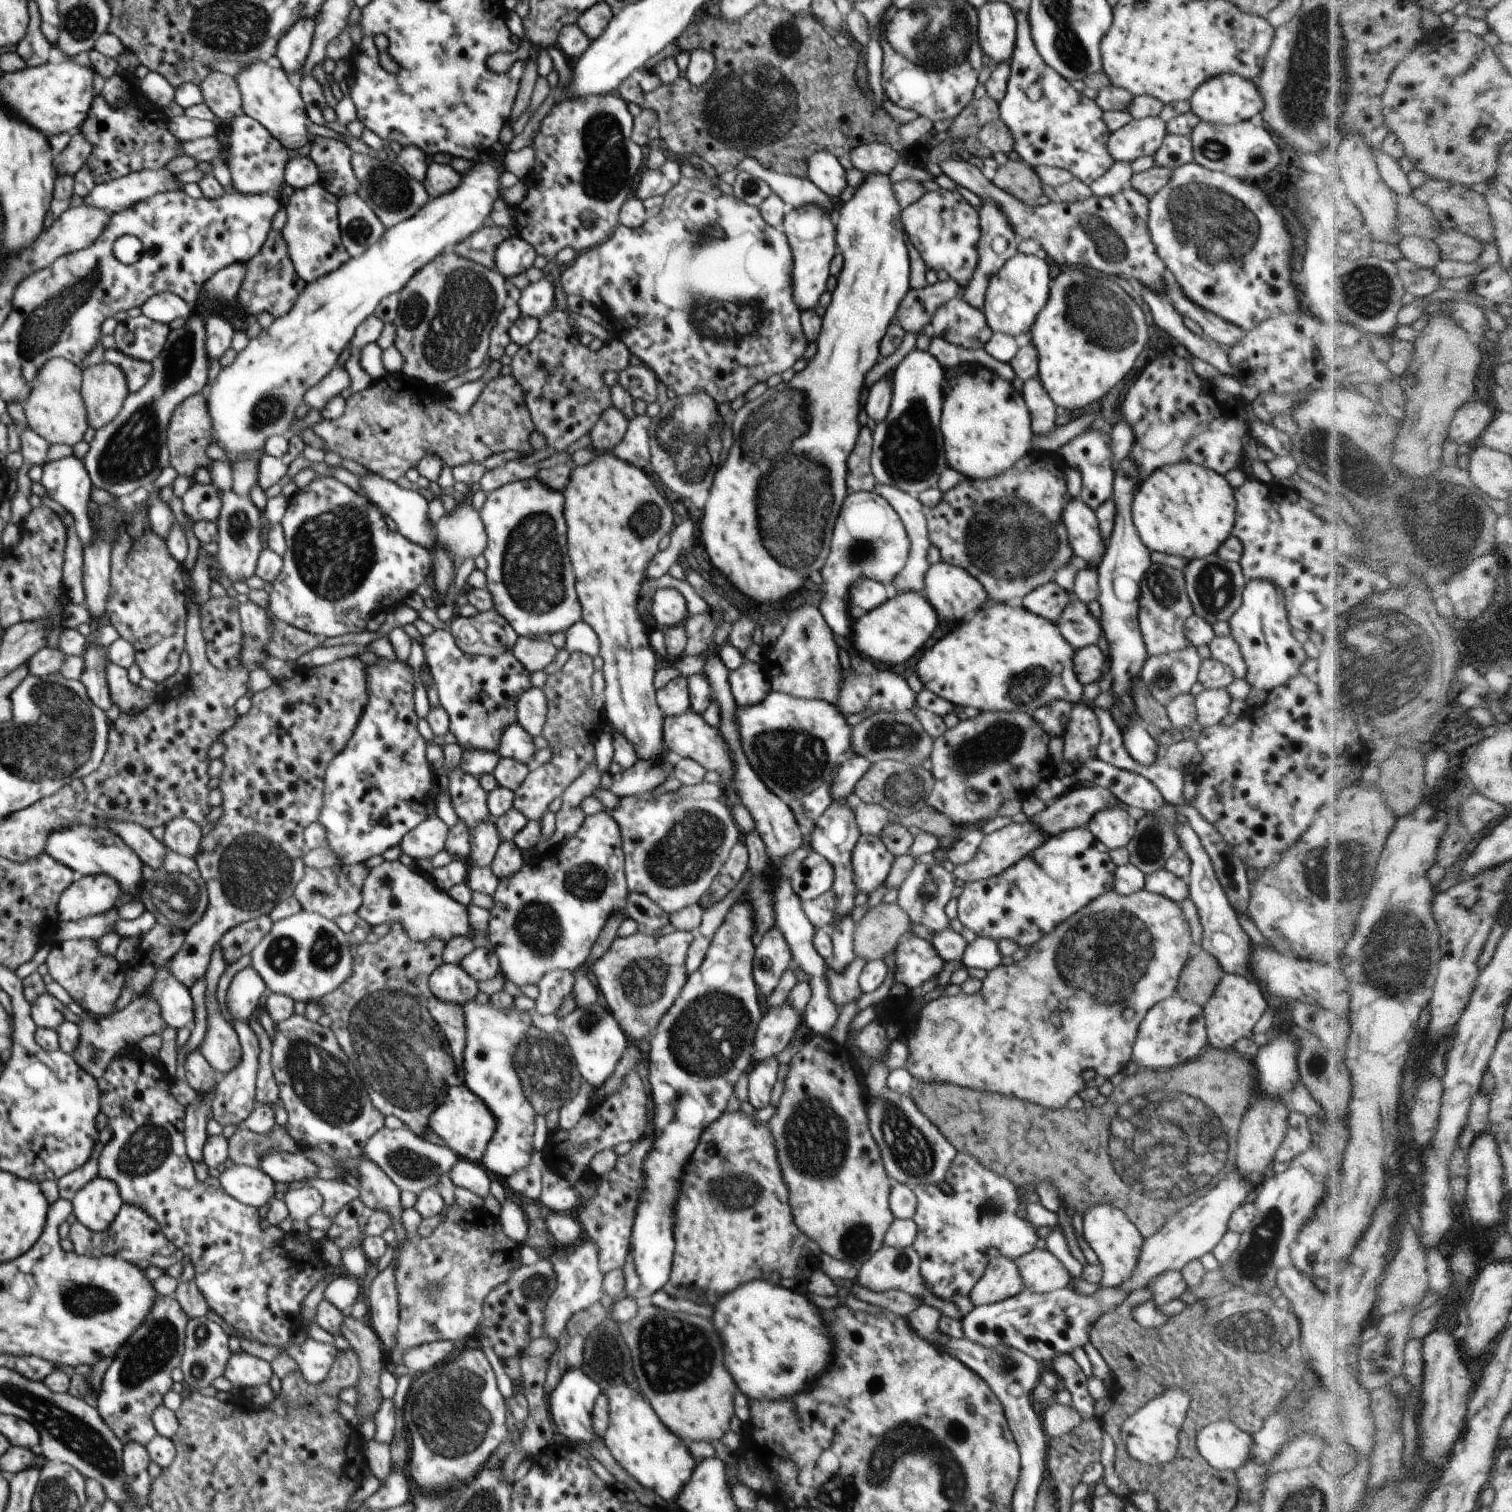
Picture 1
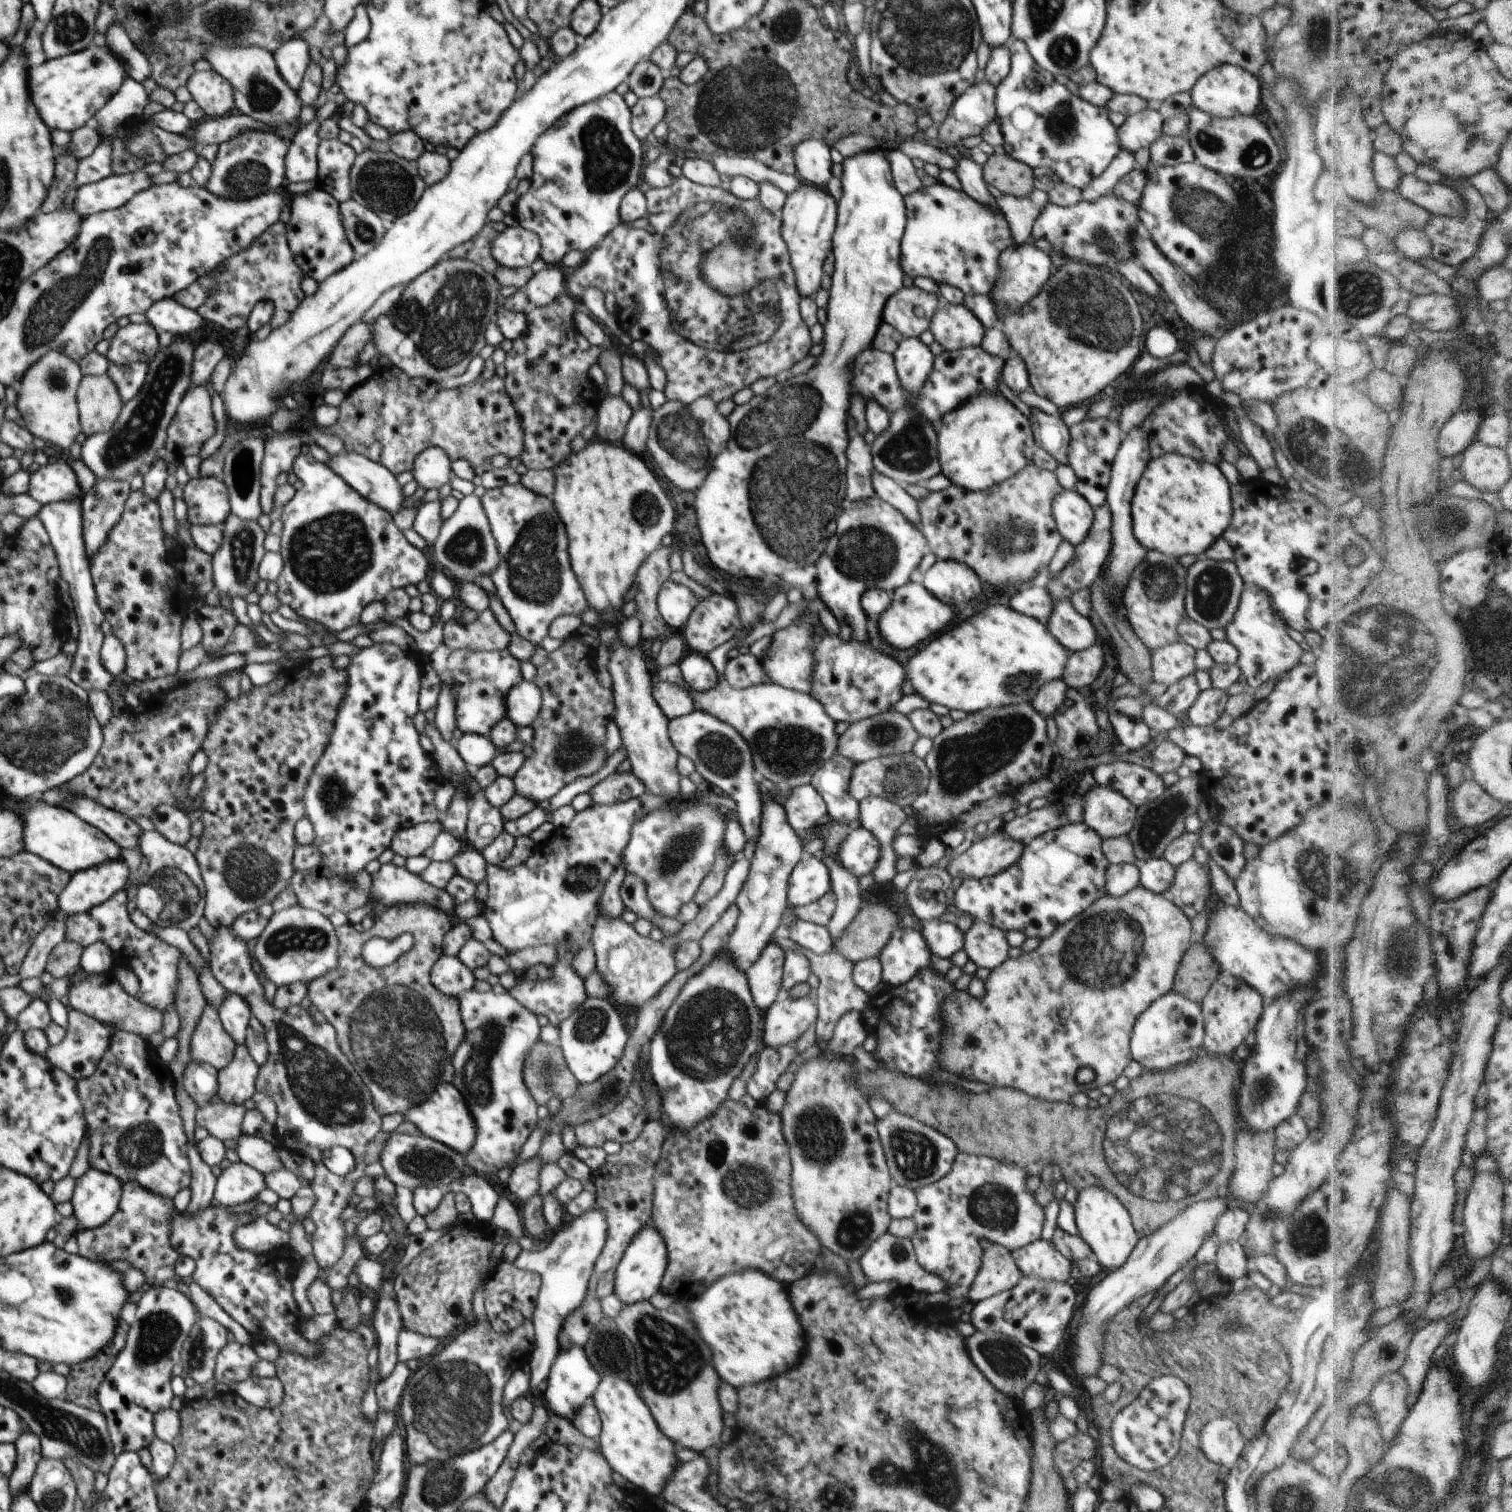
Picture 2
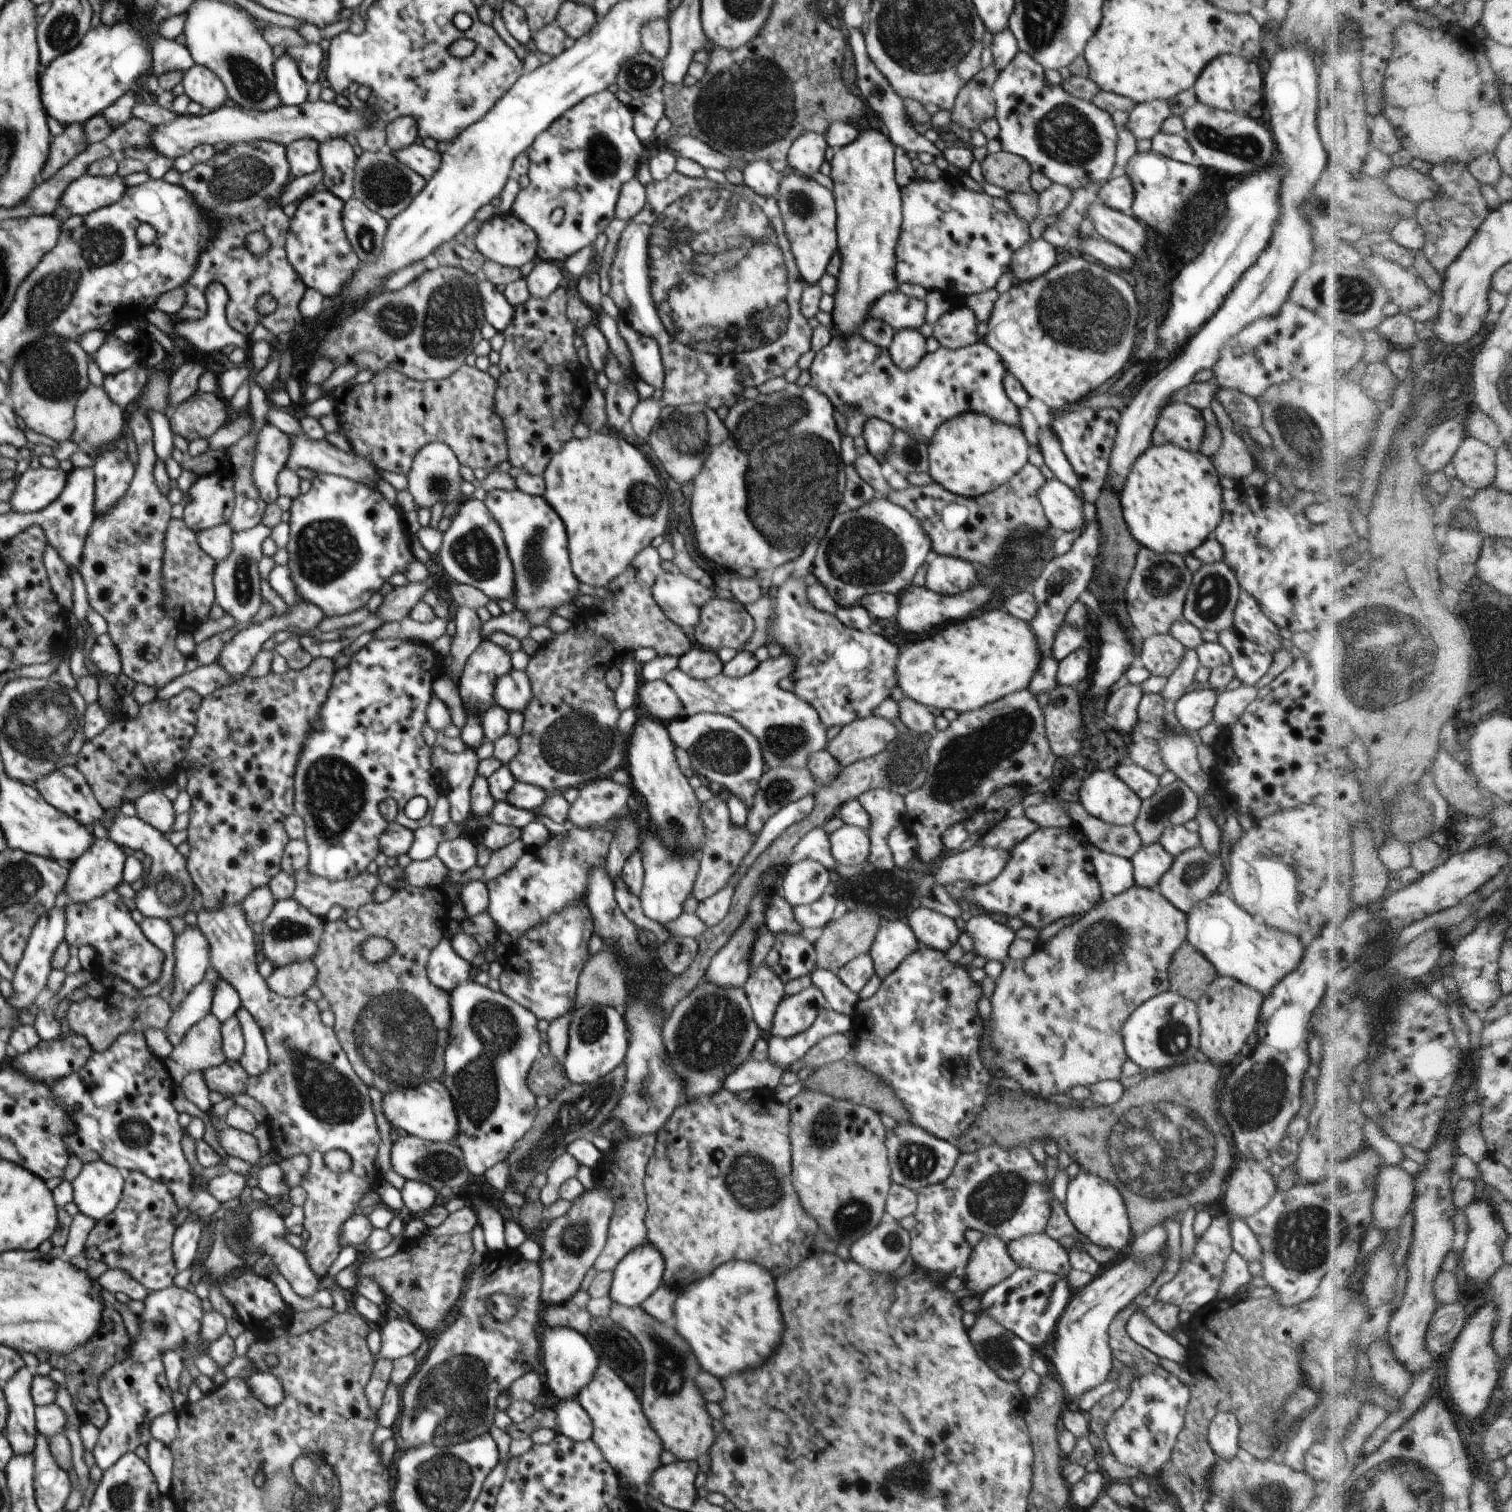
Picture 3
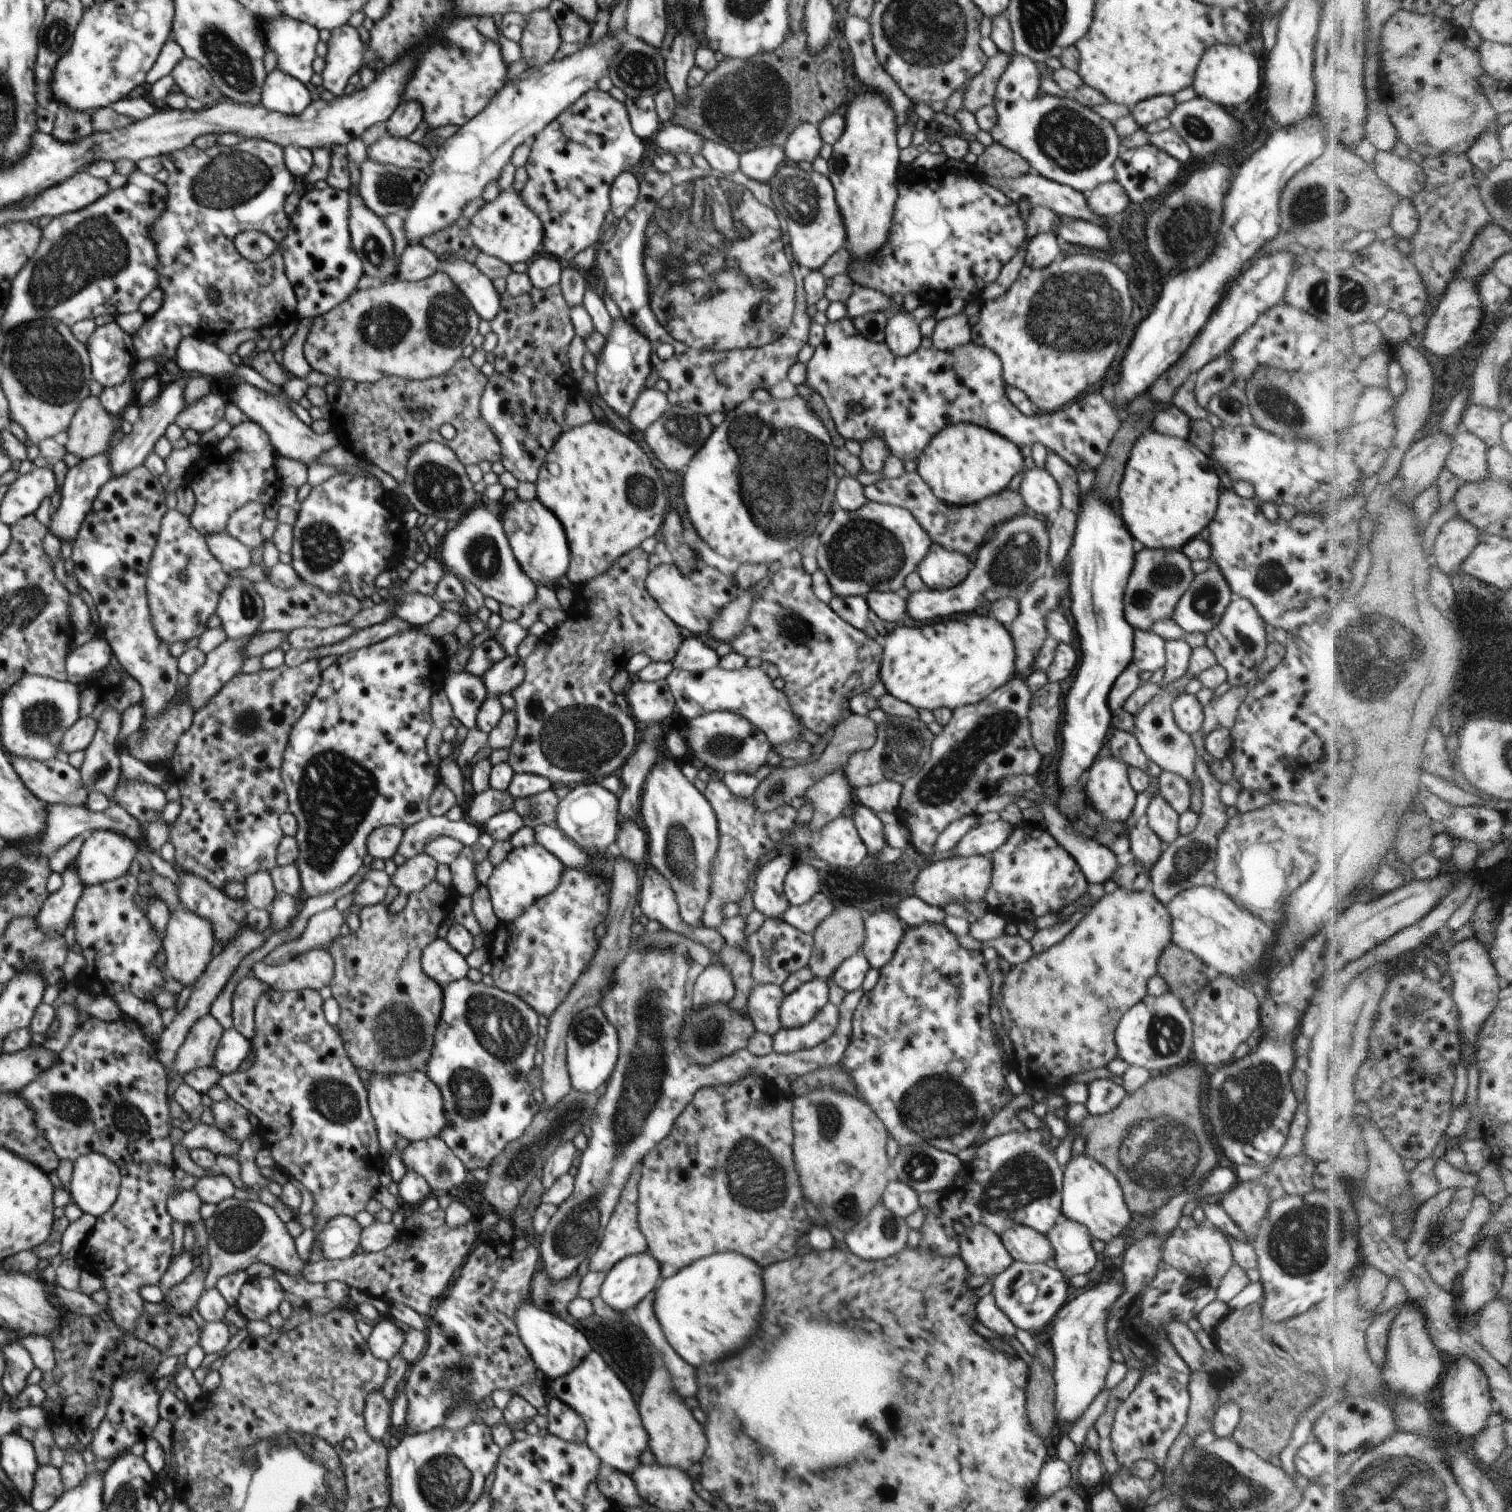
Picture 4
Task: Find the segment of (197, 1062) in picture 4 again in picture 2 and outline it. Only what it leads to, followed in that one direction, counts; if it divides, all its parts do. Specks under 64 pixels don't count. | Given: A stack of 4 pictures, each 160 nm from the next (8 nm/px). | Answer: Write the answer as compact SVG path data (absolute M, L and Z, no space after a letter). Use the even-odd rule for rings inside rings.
M207 1004L191 1038L191 1062L203 1062L218 1071L230 1064L235 1055L235 1040L224 1028L218 1007Z

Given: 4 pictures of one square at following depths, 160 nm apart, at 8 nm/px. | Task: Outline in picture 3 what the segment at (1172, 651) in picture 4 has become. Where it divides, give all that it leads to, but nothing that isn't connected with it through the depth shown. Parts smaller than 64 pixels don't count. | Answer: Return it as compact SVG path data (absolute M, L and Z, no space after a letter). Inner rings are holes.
M1187 649L1178 668L1167 678L1166 686L1161 692L1164 700L1179 701L1190 690L1198 666L1199 658L1196 650Z

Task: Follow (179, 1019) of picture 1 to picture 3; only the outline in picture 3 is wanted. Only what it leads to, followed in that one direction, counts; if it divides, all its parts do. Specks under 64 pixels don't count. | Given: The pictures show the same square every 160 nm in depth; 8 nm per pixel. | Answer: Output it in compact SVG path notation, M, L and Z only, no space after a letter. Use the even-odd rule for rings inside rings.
M115 890L85 903L69 902L65 908L65 941L76 948L92 946L99 954L98 963L93 966L95 972L110 972L139 990L160 978L164 953L148 940L130 912L124 904L124 898Z

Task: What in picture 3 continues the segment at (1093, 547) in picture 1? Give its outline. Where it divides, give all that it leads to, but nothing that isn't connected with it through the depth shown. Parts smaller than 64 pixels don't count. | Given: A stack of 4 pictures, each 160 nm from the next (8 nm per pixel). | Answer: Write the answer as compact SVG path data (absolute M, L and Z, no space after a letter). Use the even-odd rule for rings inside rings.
M1047 479L1044 486L1041 486L1038 491L1043 511L1046 518L1049 520L1050 526L1061 528L1066 533L1082 529L1085 526L1084 518L1084 500L1083 497L1074 492L1068 485L1065 485L1058 479Z

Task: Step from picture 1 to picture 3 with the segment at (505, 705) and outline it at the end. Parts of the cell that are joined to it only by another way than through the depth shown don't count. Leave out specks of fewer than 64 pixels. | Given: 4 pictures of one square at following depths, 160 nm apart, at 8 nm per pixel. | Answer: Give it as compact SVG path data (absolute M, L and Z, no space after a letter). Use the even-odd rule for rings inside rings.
M483 639L480 646L468 657L458 688L465 712L469 711L474 715L480 714L482 716L488 710L487 707L496 705L493 697L495 684L501 676L507 675L514 668L511 655L500 645Z

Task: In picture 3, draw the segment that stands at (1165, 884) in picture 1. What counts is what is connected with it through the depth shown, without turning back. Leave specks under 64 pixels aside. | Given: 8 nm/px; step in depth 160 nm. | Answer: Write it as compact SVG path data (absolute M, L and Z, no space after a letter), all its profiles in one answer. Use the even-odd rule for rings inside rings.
M1159 842L1143 845L1129 861L1133 866L1136 886L1149 889L1159 884L1162 876L1174 864L1173 856Z

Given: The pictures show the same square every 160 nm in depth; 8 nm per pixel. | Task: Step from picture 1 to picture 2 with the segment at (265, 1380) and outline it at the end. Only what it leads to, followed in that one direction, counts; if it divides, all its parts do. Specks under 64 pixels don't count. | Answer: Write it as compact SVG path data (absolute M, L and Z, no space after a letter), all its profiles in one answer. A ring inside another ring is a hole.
M234 1341L228 1343L218 1353L213 1382L232 1385L252 1376L254 1364L261 1360L254 1348Z

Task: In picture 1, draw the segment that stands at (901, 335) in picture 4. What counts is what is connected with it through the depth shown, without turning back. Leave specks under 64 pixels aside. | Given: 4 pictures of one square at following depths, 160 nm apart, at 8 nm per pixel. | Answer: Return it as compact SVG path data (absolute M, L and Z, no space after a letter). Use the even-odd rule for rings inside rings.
M913 349L893 372L892 400L888 416L874 428L871 469L881 485L890 485L918 498L920 492L939 486L940 475L949 467L941 431L941 408L945 368L928 351Z

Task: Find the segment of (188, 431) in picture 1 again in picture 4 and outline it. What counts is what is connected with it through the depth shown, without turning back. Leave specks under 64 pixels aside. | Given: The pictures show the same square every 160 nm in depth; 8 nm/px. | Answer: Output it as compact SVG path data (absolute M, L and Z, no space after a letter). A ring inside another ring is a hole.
M210 391L206 396L182 409L175 423L183 431L192 428L199 434L214 428L224 418L226 412L227 402L224 402L222 397Z

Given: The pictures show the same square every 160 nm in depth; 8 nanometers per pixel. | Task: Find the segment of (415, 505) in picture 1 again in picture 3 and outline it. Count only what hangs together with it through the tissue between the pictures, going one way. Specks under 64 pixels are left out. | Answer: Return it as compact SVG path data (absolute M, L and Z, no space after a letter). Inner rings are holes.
M304 432L297 436L288 436L291 438L291 448L289 449L289 457L285 464L286 468L295 472L298 469L307 468L312 469L316 473L332 473L333 475L340 475L378 490L376 483L379 479L382 479L380 469L368 462L366 457L361 457L353 450L342 451L332 444L329 444L325 439L312 441Z

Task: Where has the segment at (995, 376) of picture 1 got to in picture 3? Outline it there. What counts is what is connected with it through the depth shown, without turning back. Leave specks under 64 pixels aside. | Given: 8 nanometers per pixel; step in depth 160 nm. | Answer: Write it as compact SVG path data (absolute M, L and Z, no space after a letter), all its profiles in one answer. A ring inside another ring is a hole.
M966 412L950 417L935 430L928 445L931 477L946 490L979 497L1008 482L1028 463L1028 441L1022 427L1004 424L984 413Z

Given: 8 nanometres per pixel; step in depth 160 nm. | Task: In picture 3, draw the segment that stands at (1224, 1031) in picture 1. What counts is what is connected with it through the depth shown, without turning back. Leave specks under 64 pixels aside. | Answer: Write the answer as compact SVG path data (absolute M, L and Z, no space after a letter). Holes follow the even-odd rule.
M1216 975L1206 992L1196 1002L1200 1027L1199 1049L1217 1065L1230 1063L1244 1046L1246 1038L1256 1032L1264 999L1263 994L1256 989L1236 979Z

